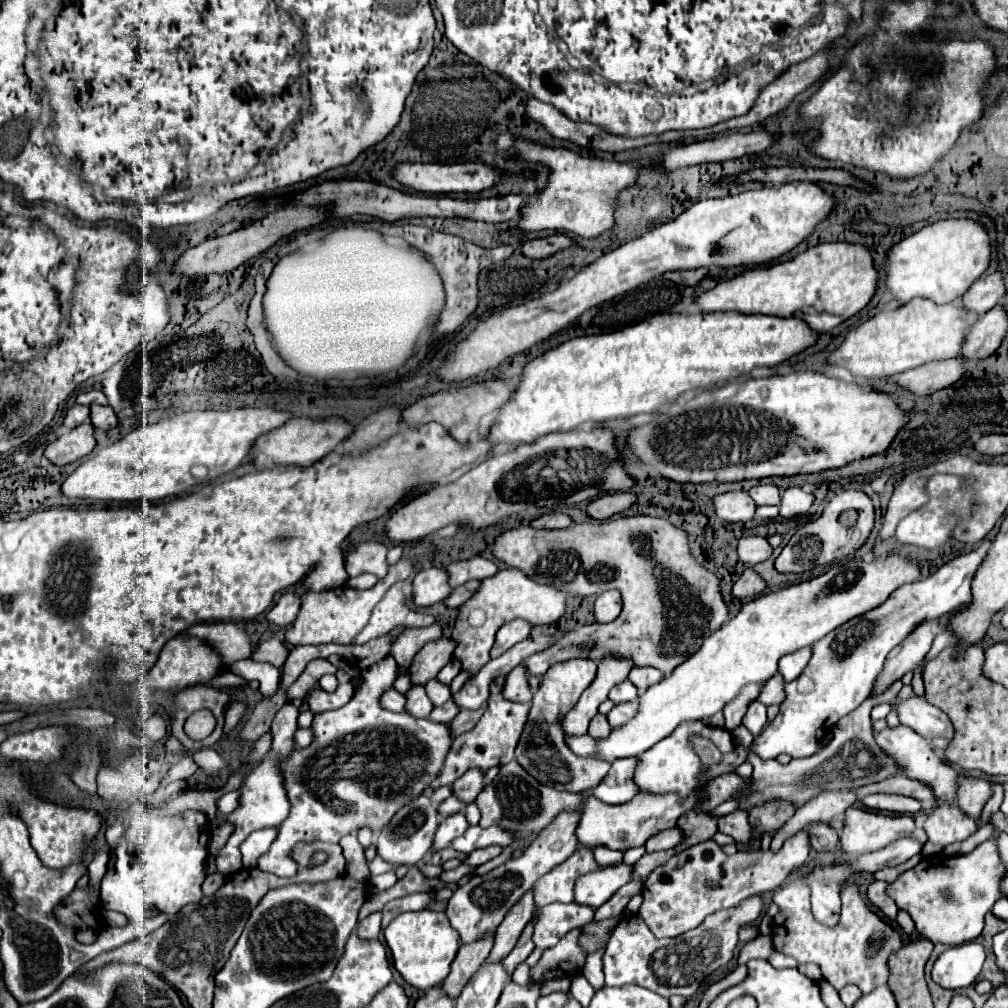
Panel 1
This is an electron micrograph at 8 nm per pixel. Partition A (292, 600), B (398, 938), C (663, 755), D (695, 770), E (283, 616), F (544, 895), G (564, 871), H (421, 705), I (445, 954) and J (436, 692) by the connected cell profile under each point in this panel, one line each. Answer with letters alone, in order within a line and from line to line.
A E
B I
C D
F G
H
J

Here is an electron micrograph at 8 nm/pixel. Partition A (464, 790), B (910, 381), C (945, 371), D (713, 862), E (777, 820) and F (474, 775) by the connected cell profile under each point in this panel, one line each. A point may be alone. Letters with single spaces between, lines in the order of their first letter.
A F
B C
D
E

